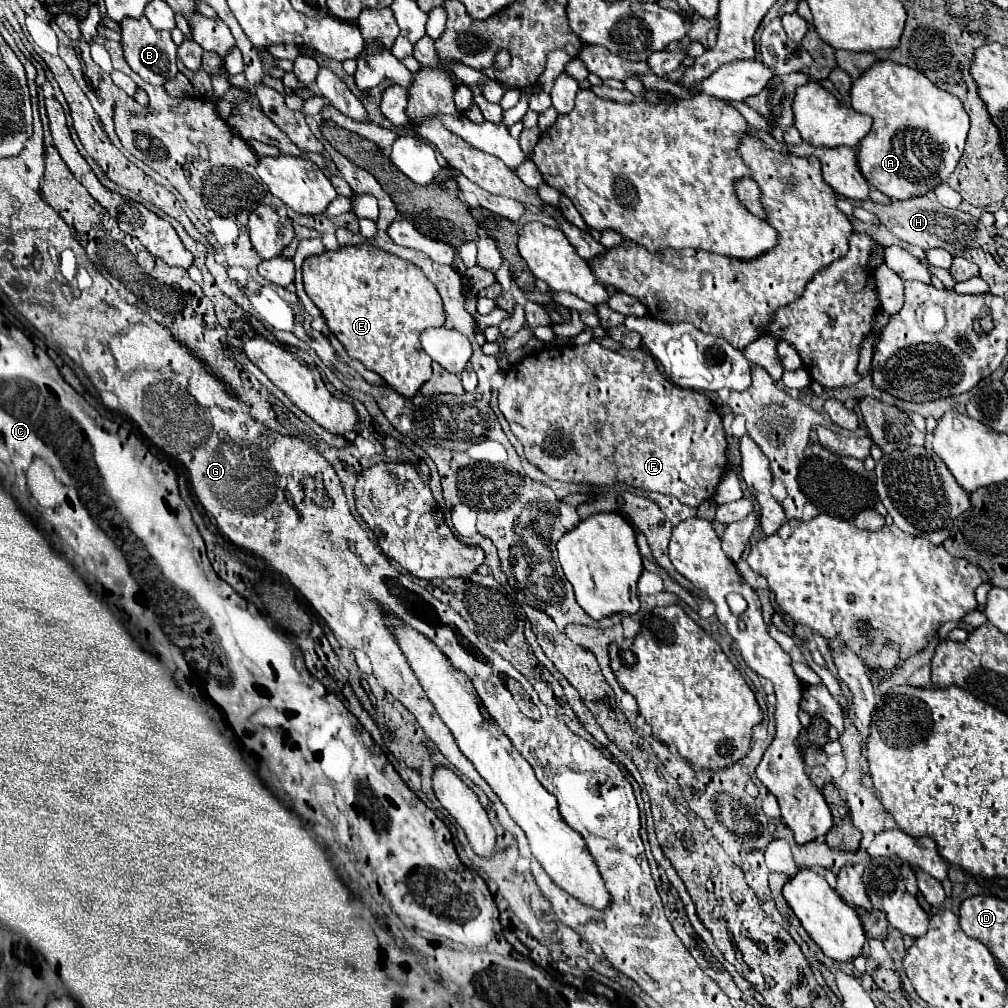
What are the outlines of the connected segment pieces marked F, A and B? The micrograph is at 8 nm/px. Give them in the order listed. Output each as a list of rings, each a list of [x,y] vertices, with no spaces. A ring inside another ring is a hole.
[[[595,341],[591,345],[545,347],[511,365],[499,389],[499,409],[523,443],[527,461],[557,481],[579,485],[615,485],[619,481],[643,491],[673,495],[683,505],[699,507],[715,495],[727,469],[725,431],[709,397],[673,385],[659,371],[651,353],[641,349],[609,351]]]
[[[893,61],[873,63],[853,81],[851,107],[859,113],[871,115],[873,119],[869,135],[861,141],[861,151],[859,151],[861,173],[873,187],[883,191],[889,199],[909,199],[913,195],[925,195],[933,191],[953,173],[959,157],[963,155],[963,145],[969,131],[969,117],[963,109],[963,103],[955,95],[949,95],[947,91],[935,87],[917,69]],[[913,133],[921,133],[921,137],[915,139]]]
[[[125,17],[125,21],[119,23],[121,25],[121,47],[123,47],[123,55],[127,65],[147,83],[151,85],[163,85],[165,81],[173,79],[177,75],[177,45],[171,39],[169,31],[159,31],[155,29],[147,17]]]

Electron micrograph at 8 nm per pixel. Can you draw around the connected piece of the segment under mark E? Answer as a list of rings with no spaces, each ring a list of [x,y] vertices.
[[[363,243],[307,257],[303,261],[303,283],[349,357],[379,373],[399,395],[413,397],[431,377],[431,359],[423,353],[419,335],[427,327],[441,327],[445,311],[441,295],[421,269]]]

